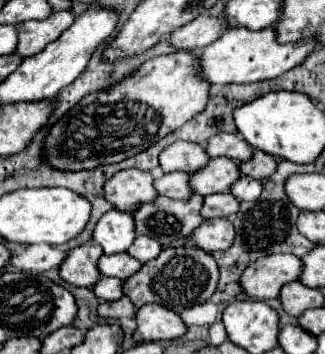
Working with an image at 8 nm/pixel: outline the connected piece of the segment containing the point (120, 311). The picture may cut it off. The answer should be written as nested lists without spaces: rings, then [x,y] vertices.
[[[123,297],[123,299],[117,299],[117,301],[105,301],[97,307],[97,313],[105,319],[121,319],[121,317],[135,317],[135,307],[133,303]]]

